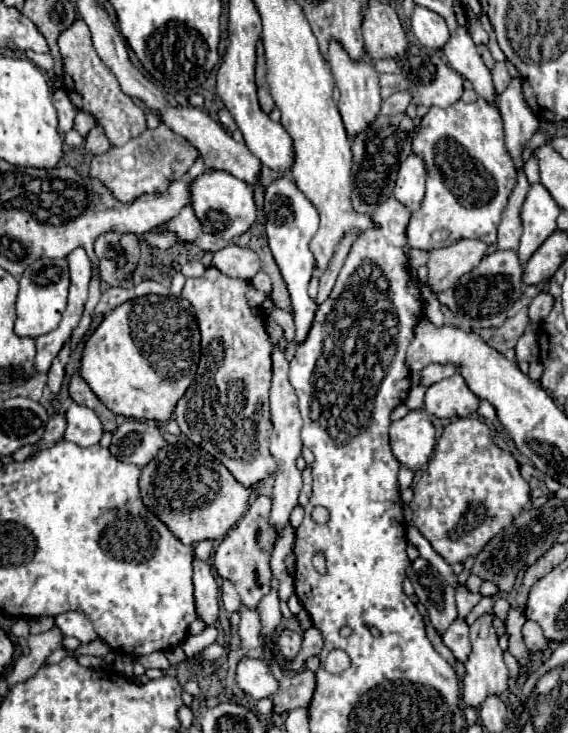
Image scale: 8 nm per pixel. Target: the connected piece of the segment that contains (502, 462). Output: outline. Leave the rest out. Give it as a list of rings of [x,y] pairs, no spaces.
[[[457,418],[445,426],[435,444],[433,460],[421,472],[411,500],[413,524],[447,564],[477,556],[531,500],[529,484],[519,474],[511,452],[495,446],[489,426],[481,418]]]

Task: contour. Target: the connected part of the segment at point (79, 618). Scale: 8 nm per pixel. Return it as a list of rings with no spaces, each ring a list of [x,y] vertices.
[[[63,612],[55,616],[55,624],[65,636],[75,636],[83,644],[97,640],[93,624],[87,620],[87,616],[83,616],[83,612]]]

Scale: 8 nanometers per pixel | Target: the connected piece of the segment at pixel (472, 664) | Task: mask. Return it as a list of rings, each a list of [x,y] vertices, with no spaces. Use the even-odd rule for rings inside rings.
[[[483,614],[481,618],[475,620],[475,624],[471,626],[471,654],[465,662],[465,678],[463,678],[463,702],[471,708],[479,708],[479,704],[483,704],[483,700],[487,696],[499,696],[507,690],[507,682],[509,682],[509,672],[507,666],[503,662],[503,650],[497,644],[497,634],[495,628],[491,624],[493,616],[491,614]]]

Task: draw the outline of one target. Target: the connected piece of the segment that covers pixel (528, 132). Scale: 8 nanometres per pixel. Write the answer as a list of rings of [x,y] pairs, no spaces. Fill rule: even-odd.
[[[511,78],[511,84],[505,88],[505,92],[497,100],[497,108],[505,122],[505,144],[507,150],[515,162],[515,166],[521,170],[521,150],[525,142],[535,134],[539,126],[539,118],[531,112],[527,102],[521,94],[521,80]]]

